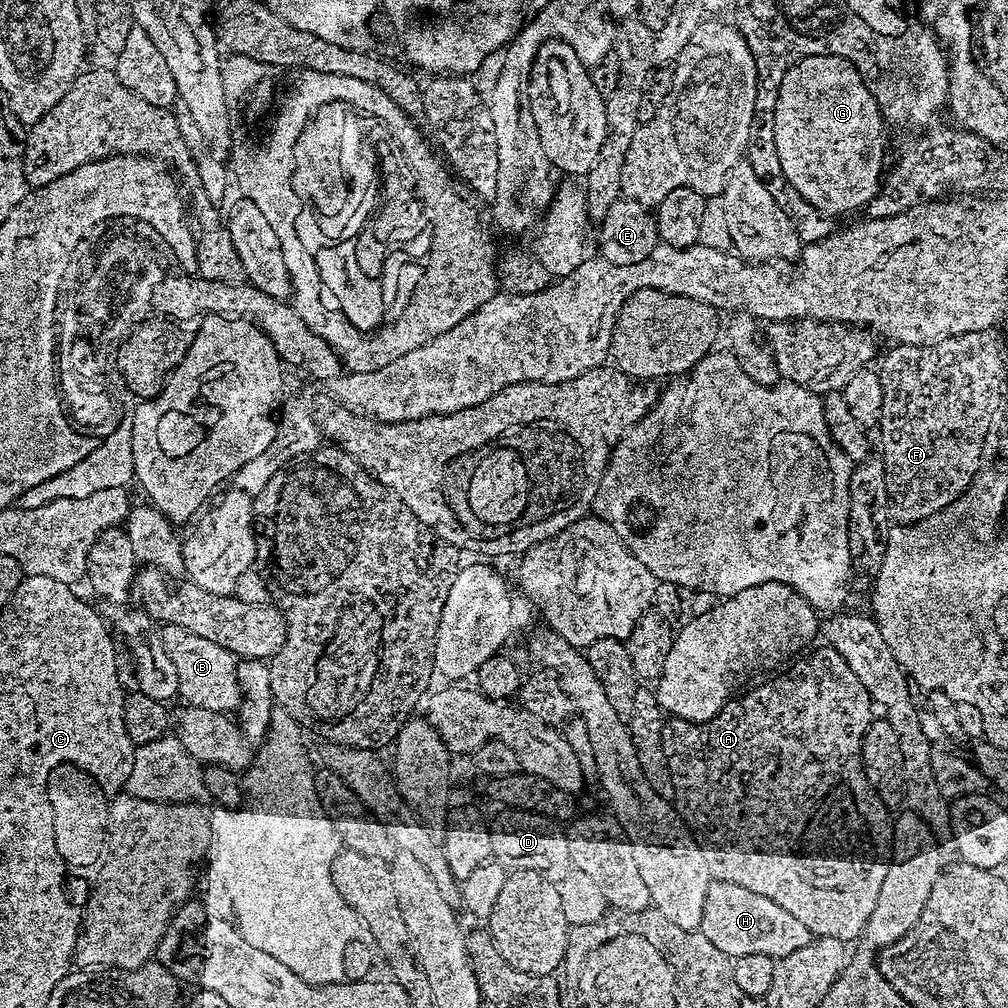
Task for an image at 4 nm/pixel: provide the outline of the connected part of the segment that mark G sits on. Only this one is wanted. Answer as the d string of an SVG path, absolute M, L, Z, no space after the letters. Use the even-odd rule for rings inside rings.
M821 54L818 56L808 56L800 60L782 78L780 87L780 97L776 103L776 114L770 125L770 131L776 135L776 156L780 159L780 168L784 171L784 176L788 179L788 184L809 204L812 208L817 208L820 212L825 212L828 216L844 216L847 212L856 212L867 209L868 203L879 194L882 177L886 172L886 160L884 164L884 132L886 125L884 117L880 114L880 107L876 104L876 99L870 94L870 90L864 85L864 79L858 75L853 64L845 60L842 56L835 54Z

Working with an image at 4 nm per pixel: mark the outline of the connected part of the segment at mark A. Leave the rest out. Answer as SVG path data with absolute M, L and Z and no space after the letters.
M821 646L821 648L813 647L811 650L805 651L803 654L797 655L795 659L787 665L788 668L781 676L776 676L773 680L768 680L765 684L760 684L757 688L752 688L749 692L733 695L722 706L722 710L718 710L718 714L714 714L714 718L709 720L679 720L677 718L668 718L664 721L664 729L662 730L662 750L666 750L666 762L670 766L670 774L674 782L674 807L679 816L687 825L688 831L695 837L701 849L705 852L706 865L709 866L709 874L712 880L725 880L726 882L734 882L734 886L743 886L746 890L750 890L750 894L762 894L762 898L770 898L770 902L778 902L778 906L782 906L782 910L794 914L794 918L798 918L798 922L806 925L806 930L812 932L813 937L825 936L826 938L838 938L845 942L855 941L857 938L863 937L864 929L868 927L870 922L870 914L874 914L874 906L878 906L880 895L882 894L882 882L886 882L886 874L888 873L888 865L890 863L890 853L894 848L894 828L888 824L889 805L881 802L876 791L870 786L870 782L864 773L862 766L862 738L866 734L866 730L872 725L873 718L871 716L872 695L866 690L866 686L862 686L862 682L858 682L858 677L854 675L854 670L850 670L850 666L846 662L846 658L842 658L842 654L838 654L838 650Z

